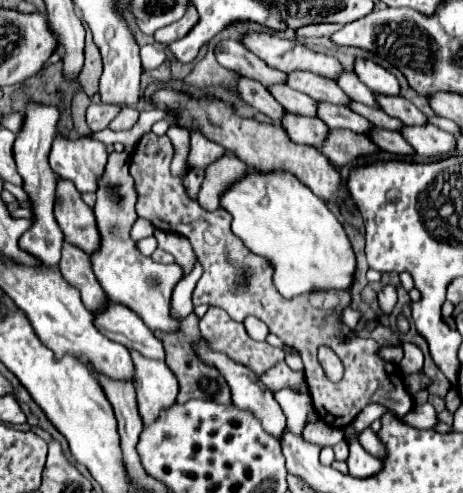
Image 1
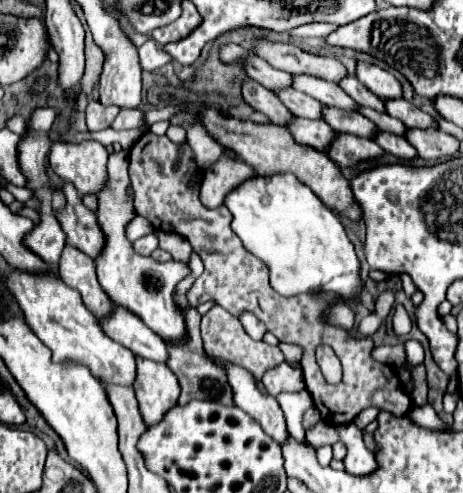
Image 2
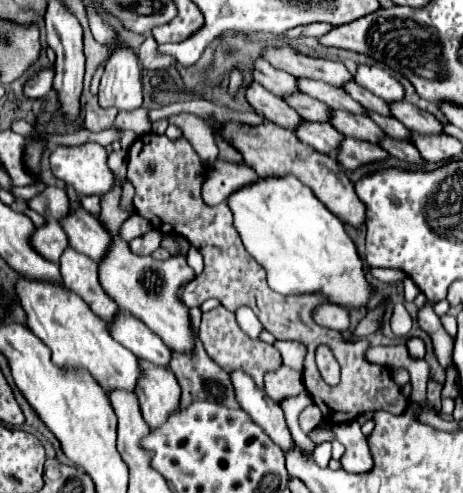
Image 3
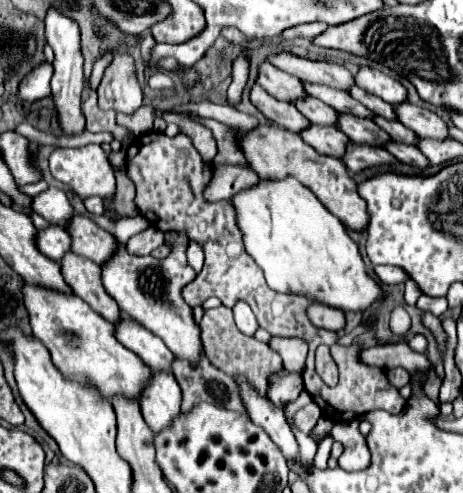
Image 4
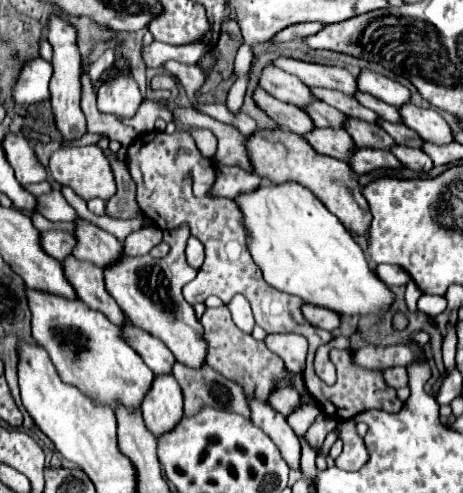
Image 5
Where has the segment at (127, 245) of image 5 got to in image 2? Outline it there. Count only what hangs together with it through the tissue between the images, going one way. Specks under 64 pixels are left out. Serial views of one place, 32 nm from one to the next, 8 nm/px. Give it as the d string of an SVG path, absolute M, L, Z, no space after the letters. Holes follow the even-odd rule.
M152 232L152 234L148 234L148 236L142 236L142 238L134 240L132 246L134 246L134 250L136 250L138 254L150 256L150 254L158 248L158 238L156 238L156 234Z

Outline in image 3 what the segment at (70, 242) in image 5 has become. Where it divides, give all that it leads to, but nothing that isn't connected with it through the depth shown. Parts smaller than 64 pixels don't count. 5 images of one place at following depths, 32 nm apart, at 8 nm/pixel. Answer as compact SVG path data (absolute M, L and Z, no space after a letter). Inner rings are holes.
M48 220L42 228L36 228L36 232L32 234L32 246L46 260L58 262L60 256L62 256L62 252L68 248L68 236L62 230L60 222Z

